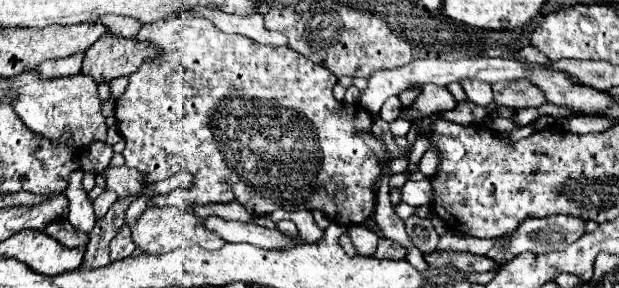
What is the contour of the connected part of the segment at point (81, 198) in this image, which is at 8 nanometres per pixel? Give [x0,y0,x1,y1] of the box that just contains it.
[65,169,97,233]

